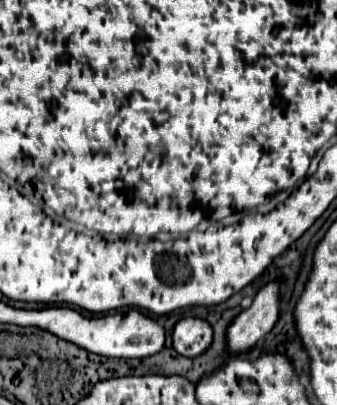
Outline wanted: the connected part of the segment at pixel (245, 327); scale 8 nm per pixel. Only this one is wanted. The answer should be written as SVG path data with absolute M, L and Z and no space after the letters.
M268 282L256 294L252 306L242 310L228 328L228 348L230 354L244 352L252 348L260 338L264 338L280 316L280 282Z

